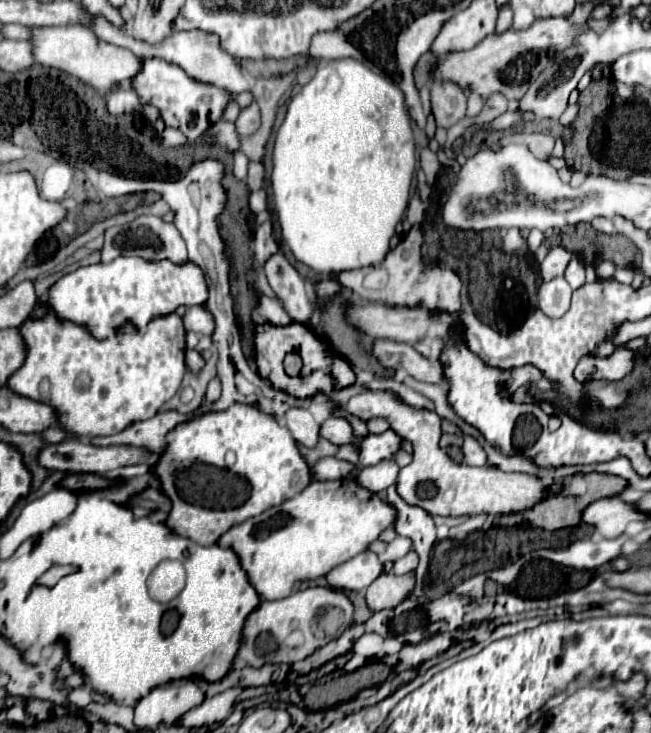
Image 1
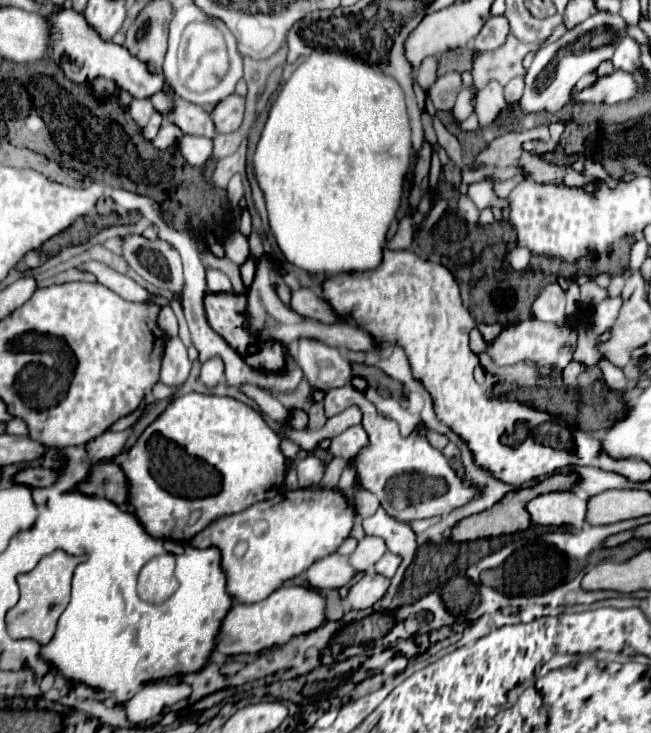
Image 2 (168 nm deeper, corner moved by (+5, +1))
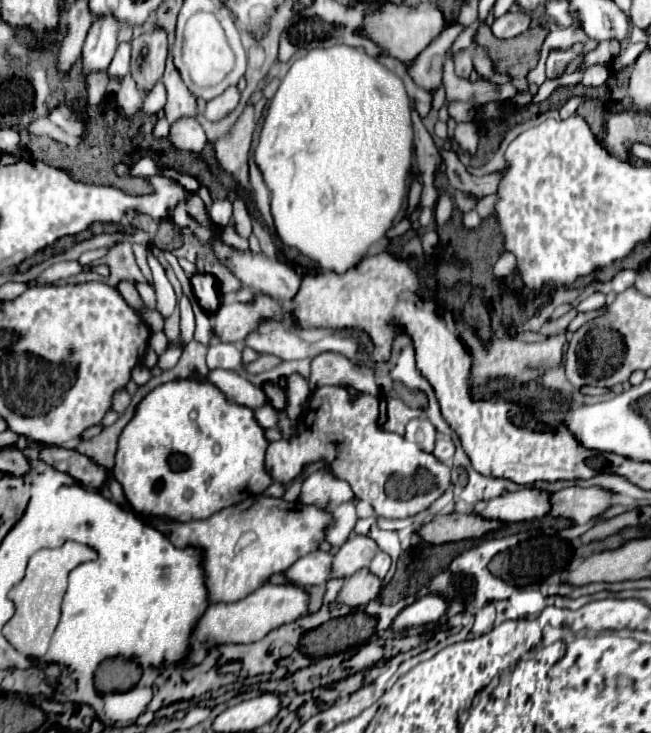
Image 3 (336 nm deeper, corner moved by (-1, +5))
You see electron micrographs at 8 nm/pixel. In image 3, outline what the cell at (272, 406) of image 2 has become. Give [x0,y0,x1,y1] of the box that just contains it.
[206,368,266,410]

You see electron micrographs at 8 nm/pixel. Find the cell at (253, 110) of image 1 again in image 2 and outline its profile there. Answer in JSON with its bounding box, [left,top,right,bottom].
[212,94,246,134]

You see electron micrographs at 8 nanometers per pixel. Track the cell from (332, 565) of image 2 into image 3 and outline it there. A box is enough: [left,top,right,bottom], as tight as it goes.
[284,550,332,588]

